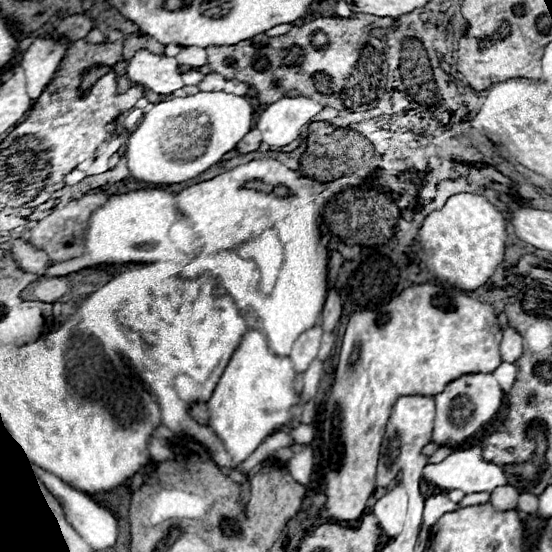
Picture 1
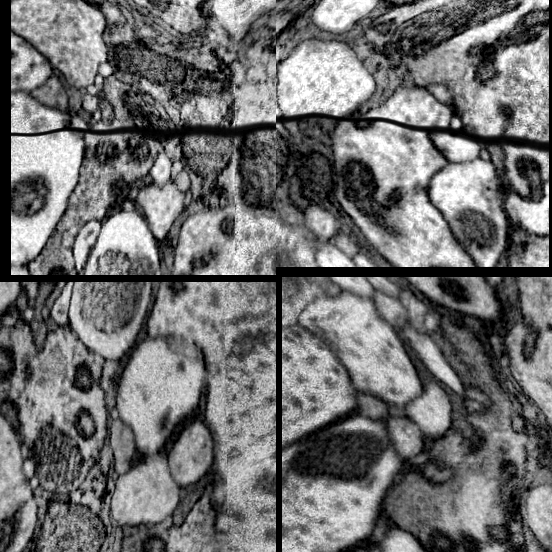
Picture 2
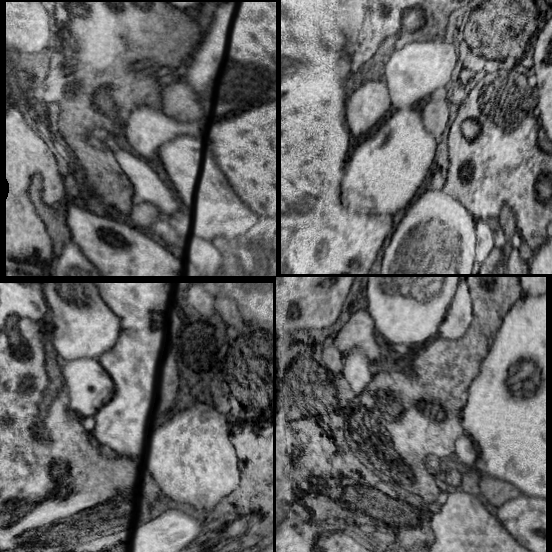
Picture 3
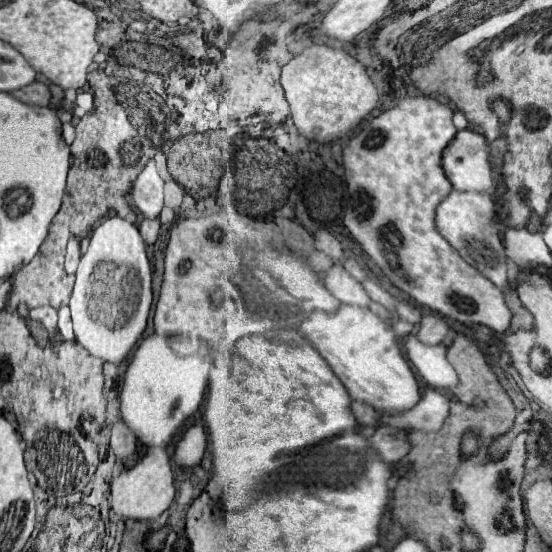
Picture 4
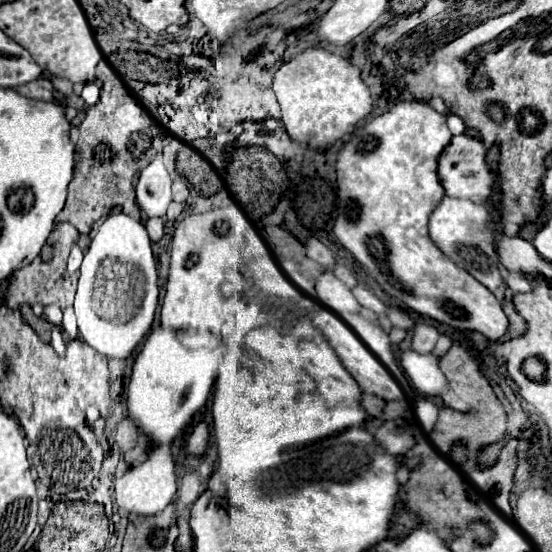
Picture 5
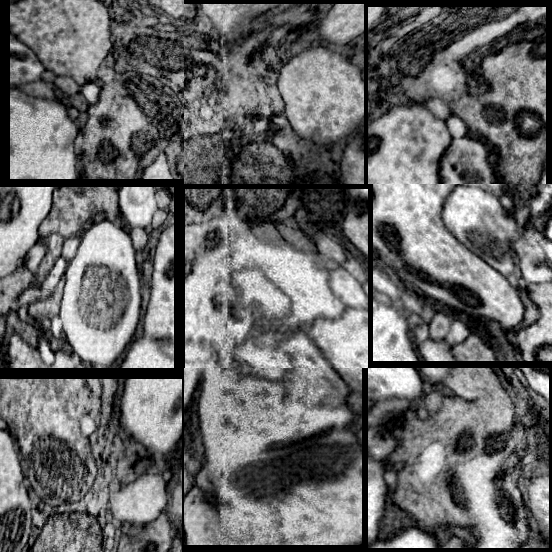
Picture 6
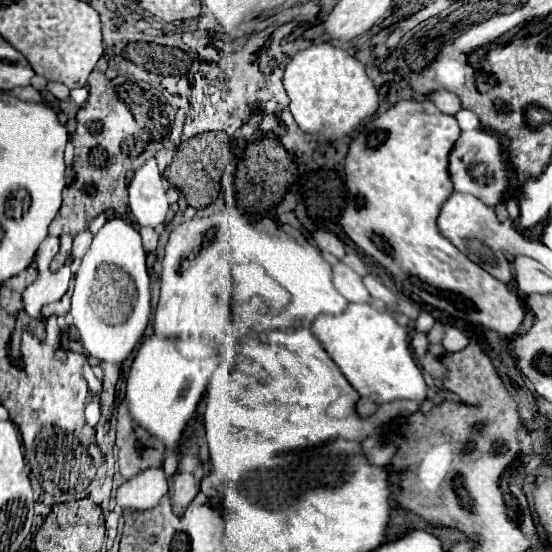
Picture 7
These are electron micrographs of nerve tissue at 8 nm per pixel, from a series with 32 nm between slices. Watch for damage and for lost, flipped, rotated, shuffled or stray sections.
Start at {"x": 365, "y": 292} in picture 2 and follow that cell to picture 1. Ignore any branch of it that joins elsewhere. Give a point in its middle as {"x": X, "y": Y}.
{"x": 306, "y": 348}

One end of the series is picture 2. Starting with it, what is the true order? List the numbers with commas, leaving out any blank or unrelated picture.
2, 3, 4, 5, 6, 7, 1

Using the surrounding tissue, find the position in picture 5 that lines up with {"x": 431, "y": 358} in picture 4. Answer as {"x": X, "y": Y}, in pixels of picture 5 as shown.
{"x": 422, "y": 365}

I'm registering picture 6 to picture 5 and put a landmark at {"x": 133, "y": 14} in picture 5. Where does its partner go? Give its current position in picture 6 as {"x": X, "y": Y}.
{"x": 153, "y": 1}

